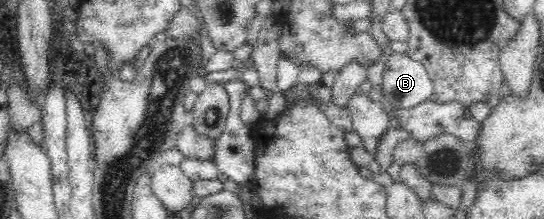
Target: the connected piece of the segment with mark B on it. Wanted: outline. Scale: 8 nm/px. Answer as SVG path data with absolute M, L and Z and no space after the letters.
M392 52L383 74L383 98L395 107L414 107L429 99L433 81L427 70L410 56Z

